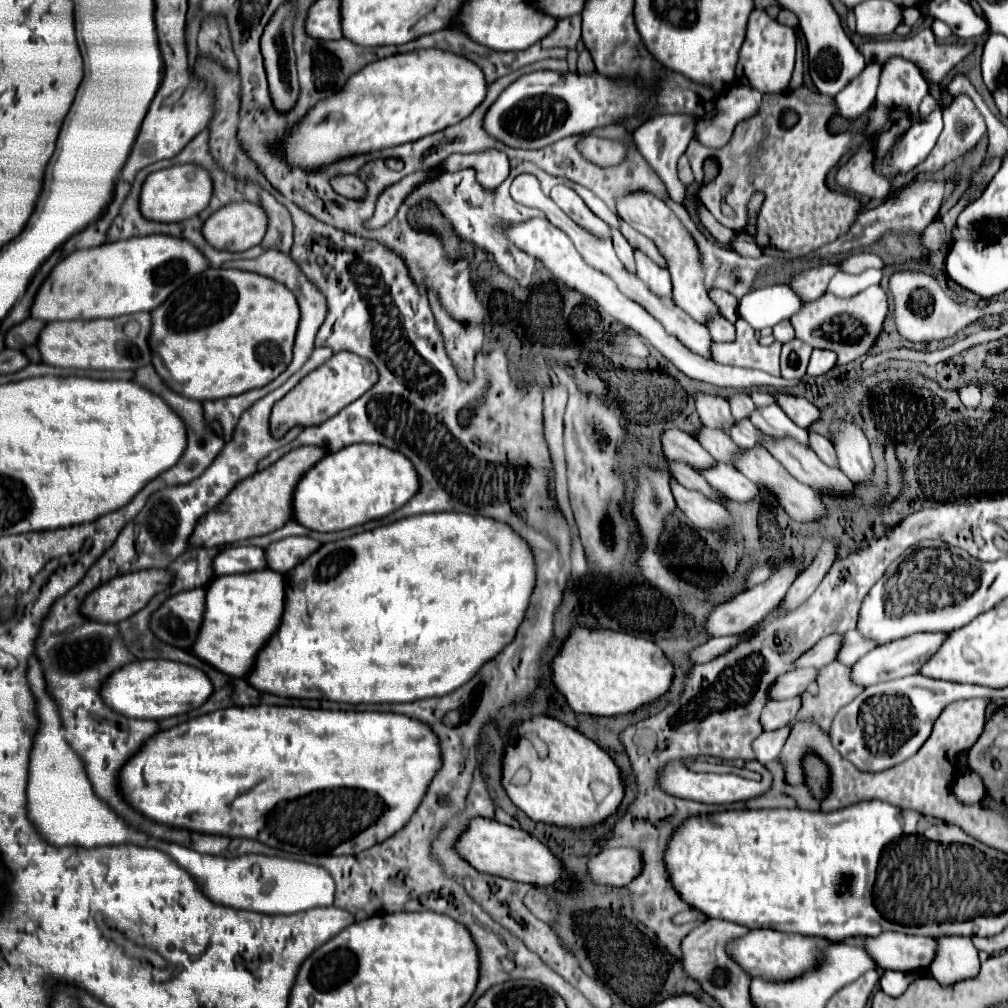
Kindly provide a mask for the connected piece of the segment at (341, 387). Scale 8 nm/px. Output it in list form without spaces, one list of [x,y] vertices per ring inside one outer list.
[[[346,350],[336,352],[330,360],[326,360],[322,366],[312,370],[298,386],[294,386],[294,390],[290,390],[282,400],[274,404],[270,418],[272,436],[282,438],[296,424],[316,426],[326,422],[328,418],[336,416],[342,408],[346,408],[362,394],[366,394],[376,382],[378,382],[378,370],[370,360],[360,358],[354,352],[346,352]]]

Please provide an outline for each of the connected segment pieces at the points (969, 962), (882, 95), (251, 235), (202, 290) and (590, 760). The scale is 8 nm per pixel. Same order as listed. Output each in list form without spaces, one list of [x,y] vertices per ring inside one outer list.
[[[944,936],[938,938],[938,946],[938,956],[934,964],[928,968],[928,972],[940,986],[952,986],[962,980],[978,976],[978,950],[974,948],[970,938]]]
[[[890,58],[890,62],[884,64],[876,94],[878,104],[918,112],[918,106],[926,94],[928,82],[914,64],[898,58]]]
[[[234,202],[214,212],[202,228],[204,238],[218,250],[240,252],[262,242],[268,214],[262,204]]]
[[[210,268],[152,312],[152,364],[174,392],[206,402],[262,388],[292,362],[300,322],[296,296],[280,282],[244,270]]]
[[[536,716],[514,728],[512,740],[504,754],[504,774],[502,786],[510,800],[534,822],[552,824],[558,828],[594,828],[612,816],[624,800],[624,780],[620,768],[614,764],[608,752],[604,752],[596,742],[586,738],[582,732],[566,726],[564,722],[550,716]]]

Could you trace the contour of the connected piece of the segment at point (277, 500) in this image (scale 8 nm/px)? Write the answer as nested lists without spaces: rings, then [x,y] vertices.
[[[300,446],[296,450],[290,450],[284,454],[276,464],[268,466],[262,472],[256,472],[254,476],[242,480],[228,496],[226,500],[198,522],[190,542],[194,546],[220,546],[220,544],[234,544],[240,540],[248,540],[254,536],[270,534],[278,528],[282,528],[292,518],[292,498],[294,490],[300,482],[300,478],[318,462],[326,450],[316,446]]]

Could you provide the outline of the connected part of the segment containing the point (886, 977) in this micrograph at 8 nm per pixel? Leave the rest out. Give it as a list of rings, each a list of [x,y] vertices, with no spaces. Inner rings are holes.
[[[886,970],[880,978],[880,990],[892,997],[902,995],[908,986],[912,984],[912,976],[906,976],[902,972],[894,972],[894,970]]]

